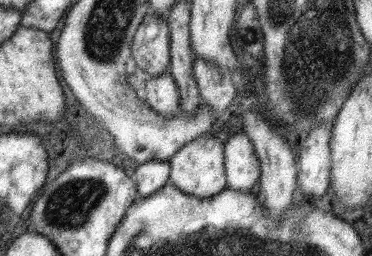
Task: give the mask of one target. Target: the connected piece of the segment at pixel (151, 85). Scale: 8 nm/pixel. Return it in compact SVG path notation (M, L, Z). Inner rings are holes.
M165 71L163 75L149 77L145 83L147 95L146 102L162 116L181 115L180 91L171 75L171 71Z

